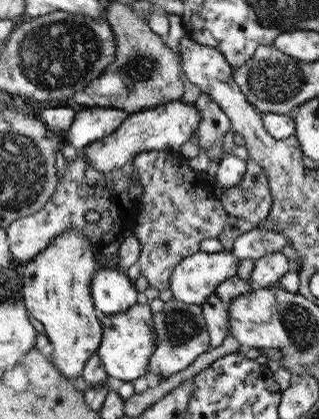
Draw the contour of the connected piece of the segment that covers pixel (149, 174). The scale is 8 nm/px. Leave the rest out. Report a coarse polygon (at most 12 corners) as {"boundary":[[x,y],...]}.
{"boundary":[[164,151],[124,168],[142,184],[134,219],[148,285],[217,238],[229,215],[206,174]]}

